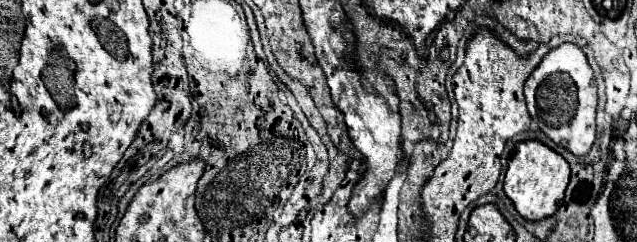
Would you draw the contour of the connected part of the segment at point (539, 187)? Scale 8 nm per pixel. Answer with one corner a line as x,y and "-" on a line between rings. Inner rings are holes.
532,139
532,141
522,141
516,145
506,171
504,193
512,199
516,211
524,219
540,221
558,211
558,207
562,205
562,197
564,197
568,181
570,181
570,167
566,159
554,149
550,149
548,145
544,145
542,141

